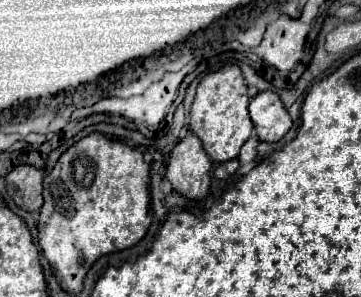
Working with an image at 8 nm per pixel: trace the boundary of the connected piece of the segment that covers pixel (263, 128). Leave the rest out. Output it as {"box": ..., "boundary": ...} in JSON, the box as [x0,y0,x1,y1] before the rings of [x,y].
{"box":[250,91,292,141],"boundary":[[[262,91],[250,101],[250,119],[260,141],[280,141],[292,127],[292,119],[274,91]]]}

